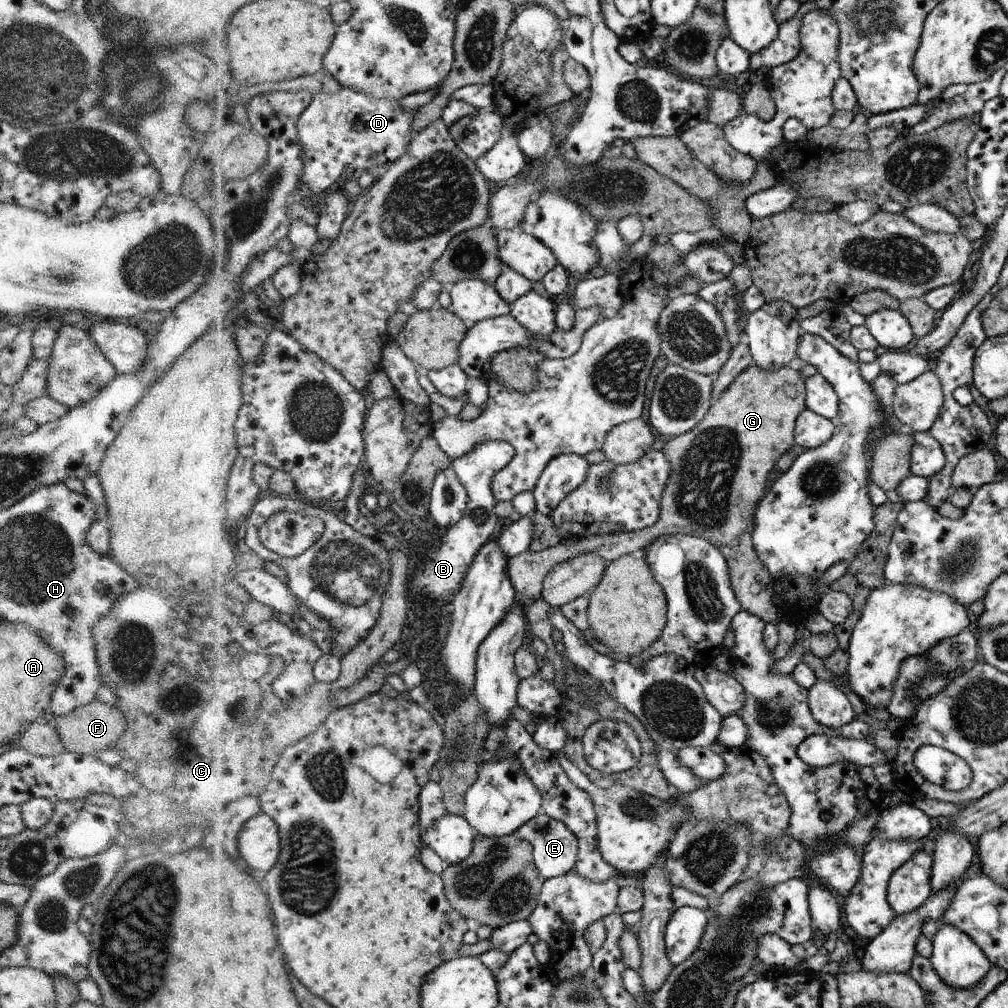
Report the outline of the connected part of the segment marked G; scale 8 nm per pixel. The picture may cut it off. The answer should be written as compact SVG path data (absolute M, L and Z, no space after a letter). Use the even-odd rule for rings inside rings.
M750 365L743 370L730 386L718 396L712 398L712 406L705 418L692 428L690 432L680 436L665 439L662 452L670 461L670 479L666 484L665 492L660 496L658 516L650 526L630 532L612 533L609 535L586 535L581 538L572 538L570 542L560 541L556 546L543 551L526 550L522 554L516 554L508 560L508 578L514 585L518 596L525 603L542 599L543 580L546 575L560 562L576 558L582 552L596 552L609 563L626 554L642 553L644 548L656 540L658 536L682 533L684 535L696 535L705 537L709 542L721 549L722 556L726 559L729 575L732 577L733 588L737 598L742 604L742 610L752 612L760 620L768 624L779 622L778 608L772 602L774 595L773 579L753 544L754 524L752 524L752 512L758 510L761 503L766 482L770 478L770 472L774 470L776 462L784 452L792 448L794 434L796 432L797 419L806 409L806 391L803 389L804 380L802 374L790 366L780 370L762 370L758 366ZM784 384L794 384L800 388L795 397L791 397L784 391Z

